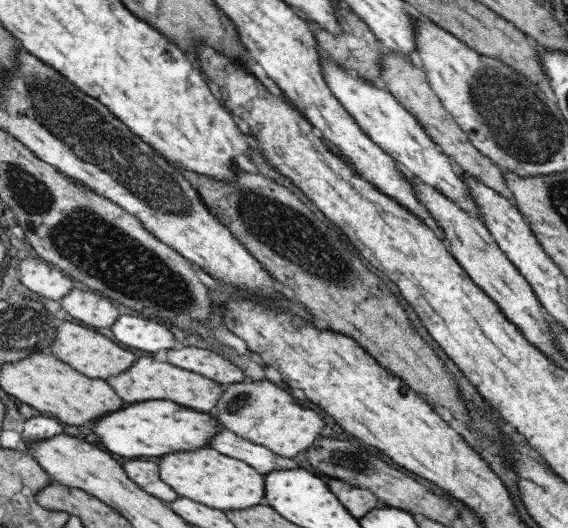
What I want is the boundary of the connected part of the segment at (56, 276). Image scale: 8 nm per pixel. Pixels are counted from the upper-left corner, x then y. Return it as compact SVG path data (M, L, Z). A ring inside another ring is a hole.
M25 257L20 260L18 279L30 292L59 300L71 292L70 278L62 276L58 268L48 268L48 262L36 257Z

